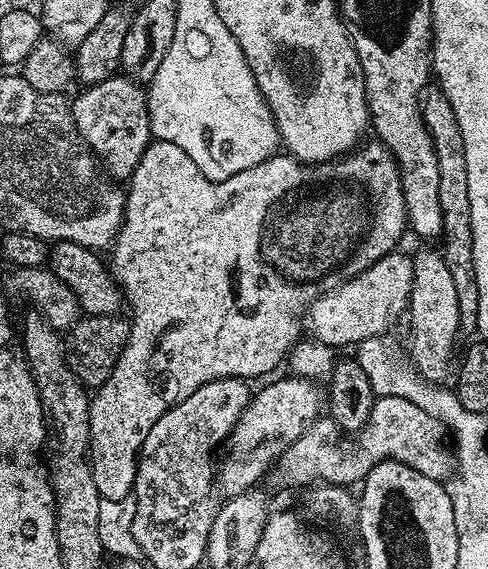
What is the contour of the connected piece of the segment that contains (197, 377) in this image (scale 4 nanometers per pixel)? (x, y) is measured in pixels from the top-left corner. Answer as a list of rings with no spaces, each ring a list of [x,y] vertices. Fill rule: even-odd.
[[[151,139],[150,145],[144,150],[144,154],[140,158],[140,162],[136,166],[136,170],[130,175],[128,187],[125,189],[126,194],[126,213],[122,219],[122,225],[118,231],[118,237],[114,239],[112,247],[109,249],[108,267],[115,283],[121,289],[125,303],[130,304],[130,308],[134,311],[134,320],[129,321],[130,337],[124,346],[124,354],[120,354],[120,362],[116,362],[116,370],[112,370],[112,378],[108,378],[108,382],[104,382],[104,386],[100,386],[93,393],[90,401],[90,454],[89,462],[92,470],[92,478],[96,482],[96,490],[102,496],[103,500],[111,500],[112,502],[120,502],[124,497],[131,495],[134,490],[134,479],[136,478],[136,470],[138,469],[138,451],[142,449],[144,438],[148,438],[148,430],[152,430],[152,426],[156,426],[156,422],[162,417],[165,412],[172,410],[172,406],[176,406],[180,402],[184,402],[184,398],[188,398],[188,394],[192,394],[200,386],[204,386],[213,380],[244,380],[247,382],[253,381],[253,376],[269,377],[270,371],[273,368],[283,367],[284,361],[289,357],[291,348],[298,343],[304,332],[303,317],[311,304],[320,299],[325,292],[331,292],[334,288],[340,287],[345,280],[351,280],[352,277],[358,276],[364,270],[368,270],[368,266],[372,266],[382,256],[386,256],[390,252],[395,251],[399,247],[398,239],[402,236],[402,231],[407,231],[406,223],[406,207],[404,206],[404,194],[400,186],[400,174],[398,173],[398,163],[394,157],[390,155],[390,151],[386,147],[377,142],[371,144],[363,143],[361,146],[349,151],[344,156],[337,156],[335,160],[325,160],[319,164],[304,164],[301,160],[294,159],[289,154],[275,154],[268,157],[264,162],[260,162],[256,166],[252,166],[248,170],[240,170],[240,174],[236,174],[227,180],[210,180],[196,166],[196,162],[192,162],[192,158],[188,158],[188,154],[184,154],[184,150],[180,150],[180,146],[176,146],[172,142],[164,142],[163,140]]]

